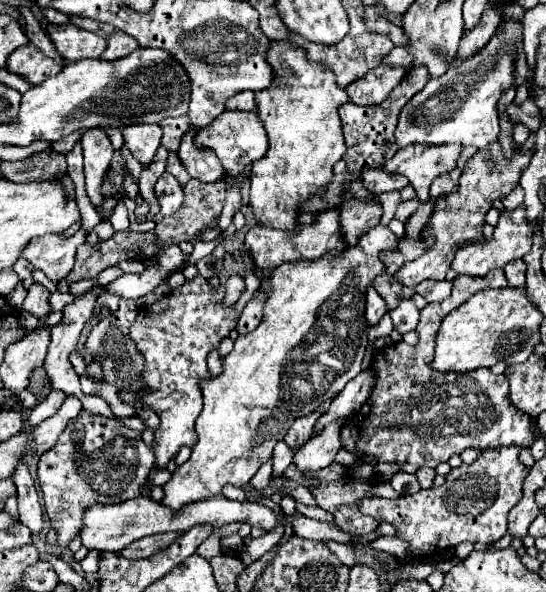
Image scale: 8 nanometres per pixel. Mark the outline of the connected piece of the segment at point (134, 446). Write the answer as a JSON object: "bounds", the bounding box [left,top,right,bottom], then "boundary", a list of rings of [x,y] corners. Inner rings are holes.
{"bounds":[39,411,153,533],"boundary":[[[81,411],[67,423],[57,443],[39,457],[39,485],[51,525],[63,527],[63,533],[79,533],[83,507],[91,503],[123,503],[141,495],[153,459],[153,449],[141,441],[139,431]]]}

